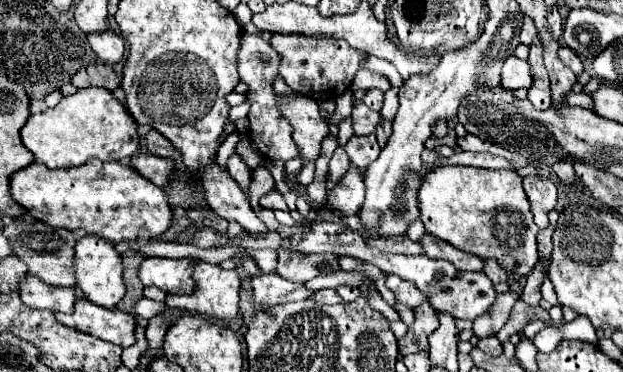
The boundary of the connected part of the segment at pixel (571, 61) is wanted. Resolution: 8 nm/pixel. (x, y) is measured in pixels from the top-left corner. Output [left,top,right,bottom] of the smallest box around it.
[558,47,584,75]

